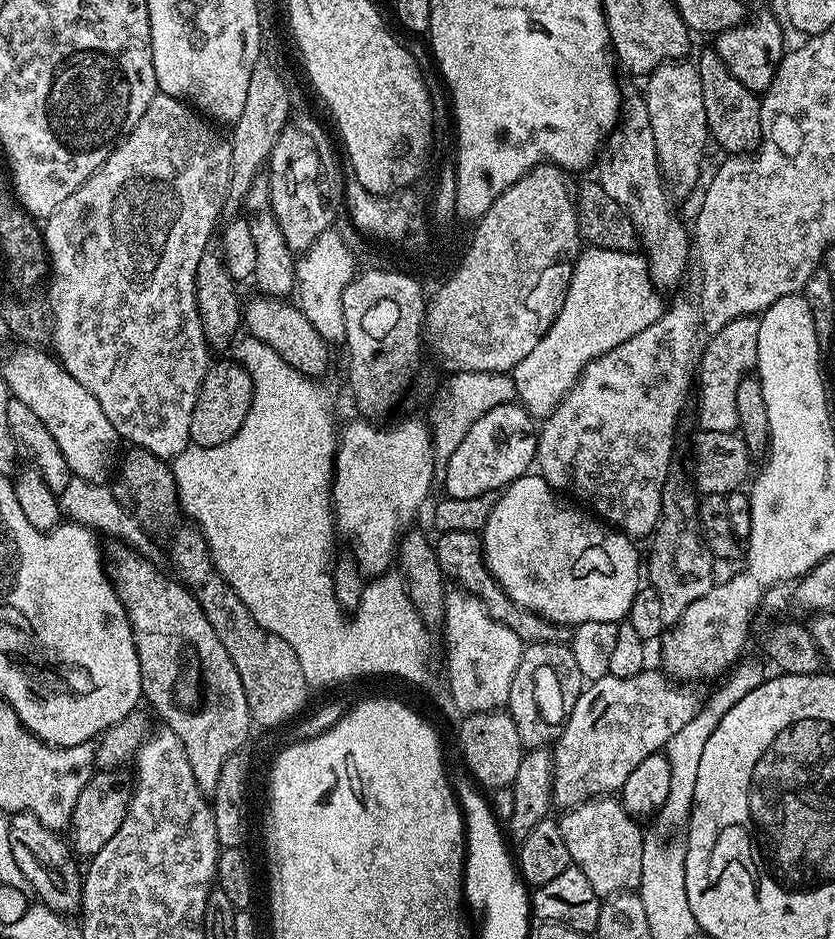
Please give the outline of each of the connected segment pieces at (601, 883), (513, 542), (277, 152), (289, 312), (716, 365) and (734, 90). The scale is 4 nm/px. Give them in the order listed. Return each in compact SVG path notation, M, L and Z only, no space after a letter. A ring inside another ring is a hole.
M601 796L587 800L577 808L567 809L561 816L564 817L559 817L558 823L573 865L586 874L590 886L594 886L601 898L639 889L644 832L636 817L622 807L619 799Z
M539 474L520 476L503 489L496 496L496 505L490 510L490 518L486 518L482 533L486 566L500 583L502 591L515 604L550 622L569 626L582 622L619 625L627 617L634 598L640 593L642 556L636 553L632 545L635 544L633 537L613 530L583 507L572 508L573 501L563 498L568 499L548 485Z
M287 126L278 134L272 155L266 165L271 212L285 236L286 246L293 254L303 254L324 232L329 231L328 208L320 189L321 157L316 141L307 136L303 127Z
M256 294L252 301L245 303L242 308L242 324L247 333L266 342L290 366L294 366L304 376L313 378L323 377L323 372L327 370L328 363L332 360L332 352L329 341L314 330L310 318L295 303L290 303L287 299L280 299L274 296Z
M740 317L731 320L718 334L711 337L704 348L696 376L699 427L703 431L733 432L738 428L736 393L742 379L747 377L757 365L759 325L757 317Z
M715 47L701 54L695 61L698 78L702 78L702 102L706 105L706 122L714 144L724 154L748 154L760 142L760 101L761 97L751 92L734 74L730 74L730 66L722 62ZM724 151L724 152L723 152Z

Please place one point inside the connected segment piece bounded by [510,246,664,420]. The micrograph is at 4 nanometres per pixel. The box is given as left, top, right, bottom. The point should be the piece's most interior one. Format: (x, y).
(610, 298)

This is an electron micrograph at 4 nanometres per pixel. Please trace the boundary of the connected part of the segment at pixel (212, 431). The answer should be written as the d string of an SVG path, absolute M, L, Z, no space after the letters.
M232 358L222 361L221 364L213 363L202 382L202 390L198 394L198 402L194 402L194 414L190 414L191 443L197 448L213 448L214 446L222 446L222 442L230 442L230 438L234 438L234 434L238 434L242 422L246 420L251 401L252 379L248 371Z

